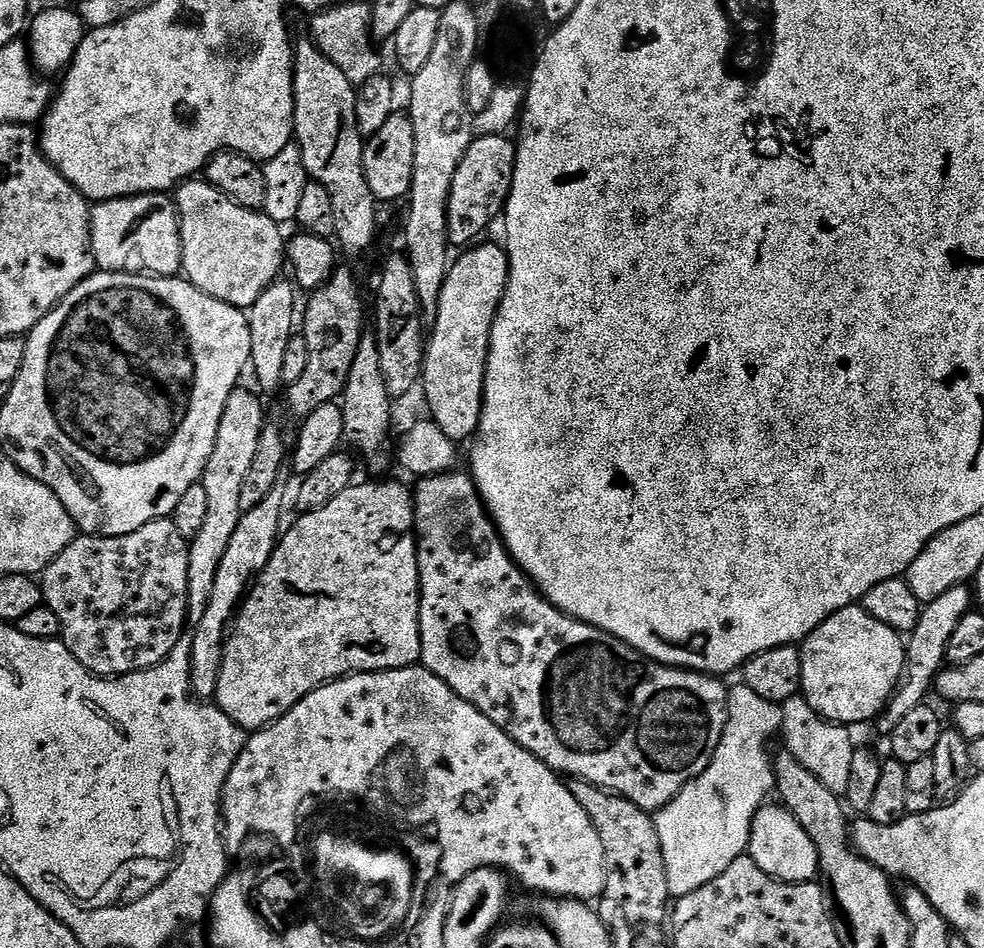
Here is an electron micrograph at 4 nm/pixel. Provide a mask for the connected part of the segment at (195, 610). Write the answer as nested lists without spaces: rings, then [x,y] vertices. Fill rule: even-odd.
[[[240,386],[230,394],[226,410],[222,414],[222,422],[218,426],[218,438],[214,442],[210,462],[206,462],[206,470],[202,477],[207,495],[206,523],[188,545],[188,624],[192,626],[202,622],[202,614],[206,614],[206,602],[210,602],[210,594],[214,594],[214,578],[218,575],[222,554],[226,554],[226,546],[230,546],[234,530],[238,530],[238,522],[242,515],[238,494],[242,494],[246,470],[250,470],[250,462],[254,462],[258,438],[266,427],[264,408],[259,400],[261,397],[255,391],[252,392],[247,392],[244,386]]]

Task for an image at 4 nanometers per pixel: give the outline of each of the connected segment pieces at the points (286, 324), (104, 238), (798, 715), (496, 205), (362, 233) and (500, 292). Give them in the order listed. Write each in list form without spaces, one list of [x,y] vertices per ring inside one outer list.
[[[281,278],[274,281],[254,302],[254,306],[247,309],[246,315],[250,326],[250,372],[256,375],[255,387],[261,393],[276,392],[285,387],[282,378],[282,365],[286,354],[286,345],[298,328],[298,308],[296,312],[297,289],[293,281]]]
[[[143,192],[141,196],[127,196],[117,200],[101,200],[91,209],[92,253],[96,267],[102,272],[134,272],[149,276],[174,276],[182,268],[182,238],[180,215],[175,199],[162,192]]]
[[[803,694],[783,704],[782,722],[782,741],[786,751],[794,754],[794,758],[802,762],[802,766],[806,766],[806,770],[810,770],[810,774],[814,774],[814,778],[826,786],[826,790],[837,794],[847,793],[850,786],[850,762],[854,762],[856,753],[852,736],[848,733],[851,731],[843,724],[834,724],[818,715]]]
[[[507,135],[476,136],[462,162],[458,162],[448,199],[448,243],[453,249],[475,245],[483,237],[480,235],[501,219],[516,169],[516,144],[508,139]]]
[[[297,39],[294,44],[294,143],[300,148],[302,162],[305,164],[305,170],[309,177],[315,183],[326,186],[326,190],[330,193],[330,199],[334,201],[334,218],[336,219],[335,239],[340,240],[339,247],[349,252],[352,256],[360,256],[372,243],[376,240],[376,207],[378,201],[375,194],[370,190],[370,182],[366,182],[366,170],[364,169],[364,146],[365,137],[361,136],[358,130],[358,114],[356,113],[356,89],[357,85],[350,82],[350,78],[346,78],[346,74],[342,74],[342,70],[338,70],[338,66],[334,66],[334,62],[330,62],[330,58],[326,58],[326,54],[322,54],[322,50],[316,47],[311,39]]]
[[[477,243],[467,250],[461,251],[460,256],[451,261],[448,277],[442,286],[442,294],[438,302],[438,314],[430,328],[424,350],[424,375],[422,389],[424,400],[428,403],[427,415],[446,434],[446,438],[457,442],[471,441],[476,435],[482,414],[484,401],[484,379],[488,365],[488,351],[494,318],[498,314],[498,306],[506,294],[508,285],[508,254],[503,247],[496,244]]]

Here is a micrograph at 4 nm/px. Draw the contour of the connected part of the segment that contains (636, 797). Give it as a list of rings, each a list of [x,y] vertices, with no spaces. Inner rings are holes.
[[[453,470],[437,476],[425,476],[414,488],[416,506],[416,557],[420,571],[420,658],[419,663],[434,673],[458,698],[470,702],[494,726],[498,726],[507,736],[514,738],[518,746],[530,750],[547,768],[568,778],[584,780],[587,784],[595,784],[617,796],[624,796],[634,806],[655,814],[675,798],[677,794],[714,758],[714,750],[718,750],[718,742],[722,742],[722,734],[728,721],[729,685],[723,679],[710,676],[706,672],[689,672],[686,668],[671,668],[669,664],[660,664],[649,656],[634,651],[629,644],[590,626],[586,622],[568,616],[558,610],[550,601],[540,595],[540,589],[528,579],[528,575],[516,565],[508,555],[500,531],[488,515],[488,509],[476,489],[476,481],[467,471]]]

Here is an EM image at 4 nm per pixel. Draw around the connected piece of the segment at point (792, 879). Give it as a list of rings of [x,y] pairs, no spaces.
[[[776,802],[765,803],[757,810],[750,830],[747,855],[752,856],[754,862],[766,870],[766,874],[791,884],[815,881],[820,872],[820,852],[816,849],[816,843],[796,821],[794,814]]]

